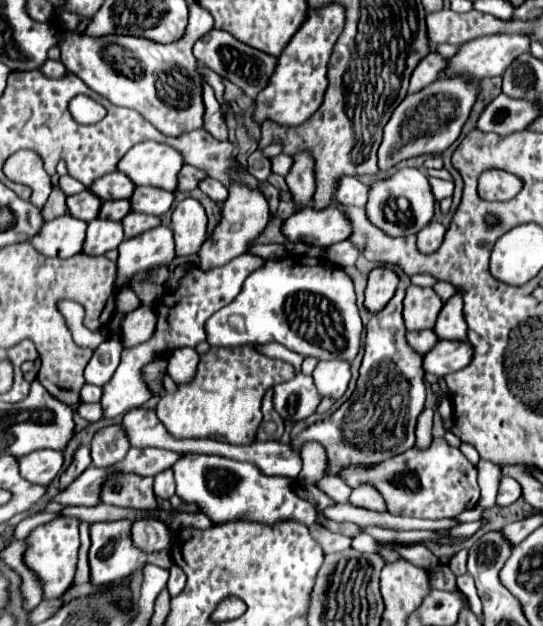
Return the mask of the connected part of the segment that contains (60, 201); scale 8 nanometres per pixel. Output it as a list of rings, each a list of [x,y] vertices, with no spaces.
[[[58,176],[52,178],[52,184],[54,184],[52,194],[50,194],[48,202],[46,202],[44,208],[42,208],[42,218],[44,218],[44,220],[54,220],[54,218],[58,218],[58,216],[62,216],[62,214],[66,212],[66,202],[64,202],[66,196],[64,196],[64,192],[58,188]]]

